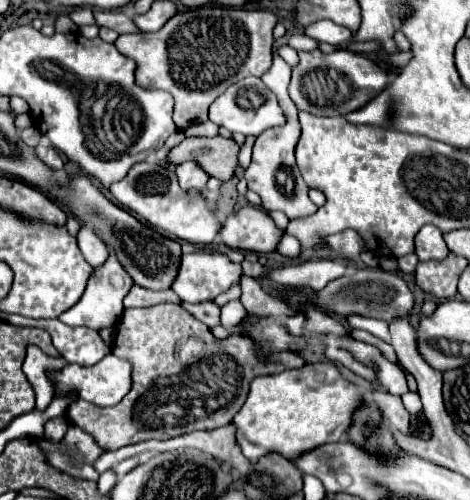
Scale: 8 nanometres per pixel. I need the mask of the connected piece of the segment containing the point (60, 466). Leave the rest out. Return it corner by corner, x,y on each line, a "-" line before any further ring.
70,424
65,437
59,443
49,443
43,437
35,437
35,443
45,455
45,461
61,473
73,479
97,481
99,475
93,469
93,461
103,453
95,445
91,435

